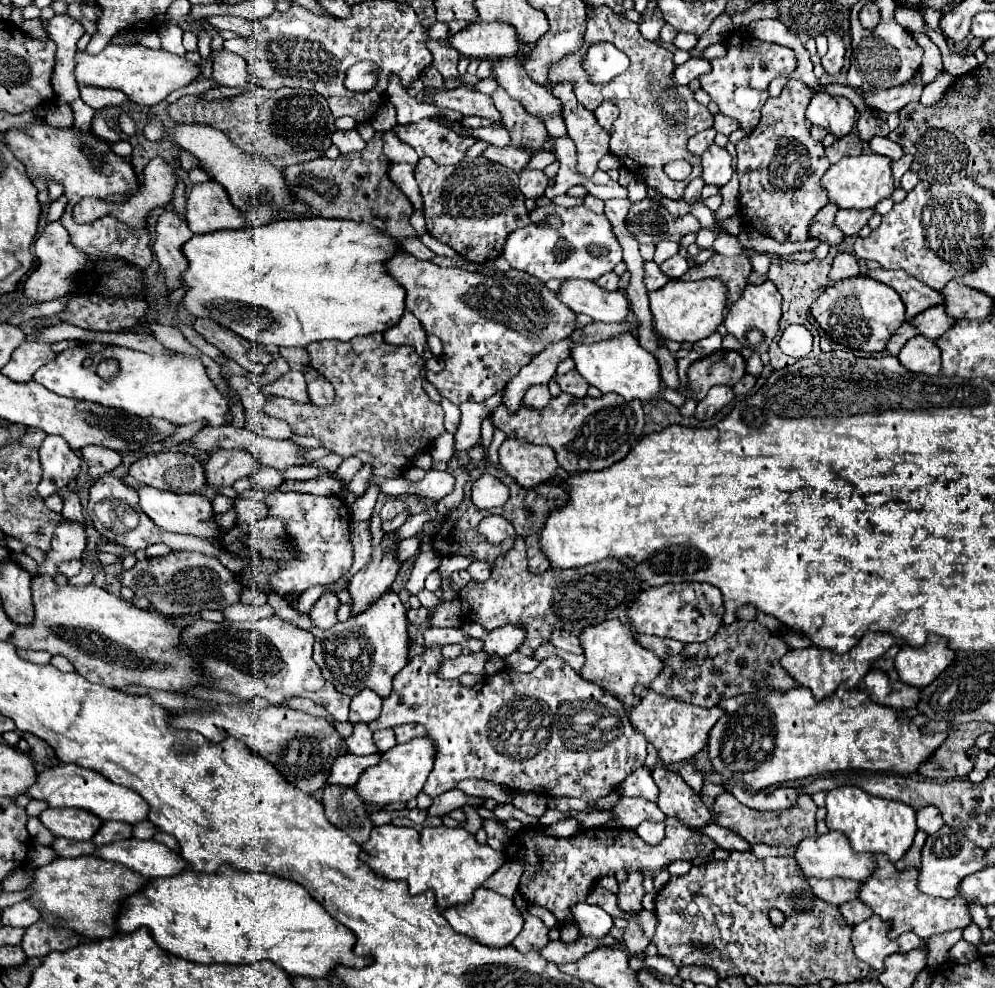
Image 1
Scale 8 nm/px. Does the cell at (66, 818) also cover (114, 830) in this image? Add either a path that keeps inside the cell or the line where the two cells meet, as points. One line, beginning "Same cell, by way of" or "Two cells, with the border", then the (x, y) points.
Two cells, with the border (92, 840), (92, 837), (98, 832), (98, 829), (100, 829), (100, 827), (102, 826), (103, 821)

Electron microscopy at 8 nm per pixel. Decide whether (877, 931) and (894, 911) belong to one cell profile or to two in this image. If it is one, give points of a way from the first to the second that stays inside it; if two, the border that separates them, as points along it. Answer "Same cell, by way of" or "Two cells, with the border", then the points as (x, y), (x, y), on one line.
Two cells, with the border (873, 914), (880, 915), (883, 922), (889, 921), (889, 938), (896, 940), (905, 932), (912, 932), (924, 940)

